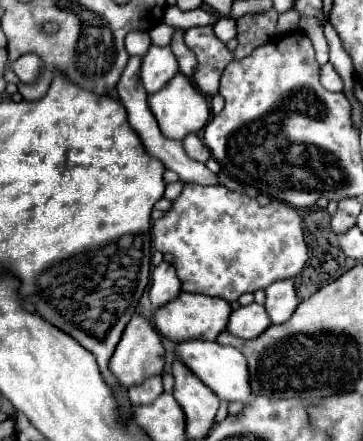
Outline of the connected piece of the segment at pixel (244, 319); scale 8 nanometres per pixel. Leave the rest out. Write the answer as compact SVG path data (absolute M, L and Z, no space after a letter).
M250 303L246 307L238 307L232 311L228 321L228 331L242 339L256 339L270 325L270 317L264 305Z

